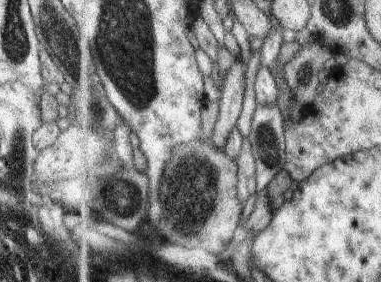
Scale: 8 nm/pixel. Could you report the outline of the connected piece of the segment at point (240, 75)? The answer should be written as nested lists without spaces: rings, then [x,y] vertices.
[[[237,58],[237,63],[233,69],[229,69],[227,77],[224,79],[224,90],[221,99],[221,112],[219,120],[215,125],[213,145],[219,149],[227,151],[229,139],[233,131],[239,127],[239,121],[243,117],[243,107],[245,107],[245,87],[247,87],[247,68],[241,63],[241,58]]]

